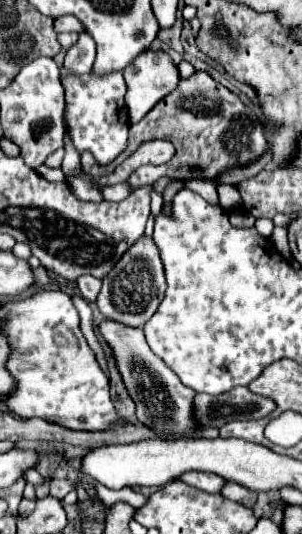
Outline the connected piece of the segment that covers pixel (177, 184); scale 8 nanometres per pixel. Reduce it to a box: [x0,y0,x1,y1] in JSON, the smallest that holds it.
[162,180,184,214]

